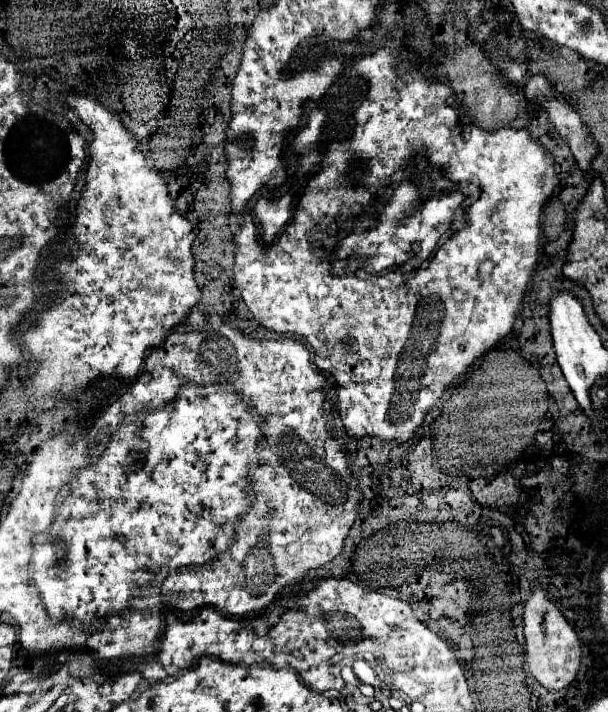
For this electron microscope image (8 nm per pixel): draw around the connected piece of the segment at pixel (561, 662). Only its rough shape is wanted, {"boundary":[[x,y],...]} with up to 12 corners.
{"boundary":[[545,591],[523,607],[525,661],[547,689],[573,683],[579,637]]}

